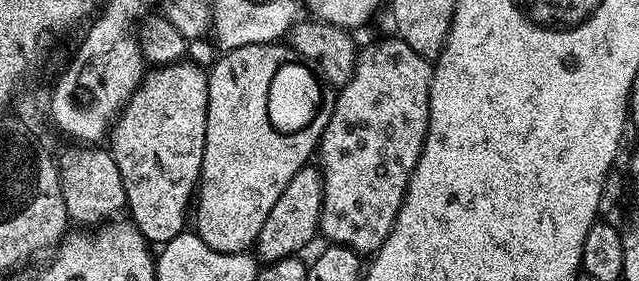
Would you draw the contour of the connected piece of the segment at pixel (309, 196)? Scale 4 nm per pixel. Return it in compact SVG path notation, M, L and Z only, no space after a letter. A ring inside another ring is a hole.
M308 166L297 170L297 174L293 174L293 178L289 182L289 186L285 186L285 190L281 190L281 198L277 198L277 203L273 206L273 210L269 210L269 218L265 218L265 226L261 226L261 234L257 234L253 245L253 252L256 257L264 265L275 264L278 260L284 260L289 256L299 256L302 248L310 242L319 232L319 219L321 218L321 210L323 209L323 174L318 167Z

